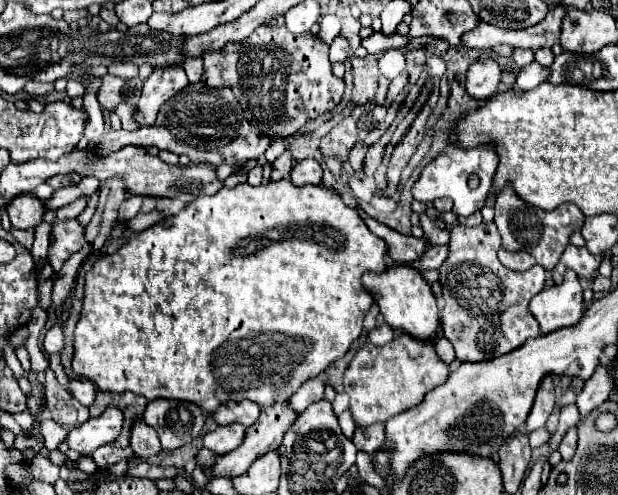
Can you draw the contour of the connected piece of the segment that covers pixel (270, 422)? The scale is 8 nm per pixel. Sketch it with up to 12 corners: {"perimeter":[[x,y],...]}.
{"perimeter":[[262,408],[242,444],[214,460],[212,474],[234,478],[278,448],[298,414]]}

